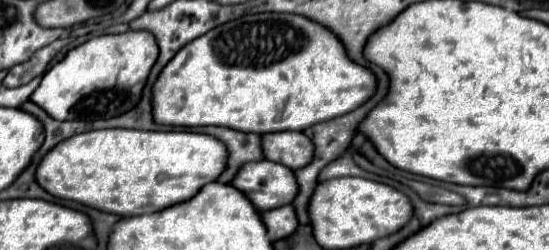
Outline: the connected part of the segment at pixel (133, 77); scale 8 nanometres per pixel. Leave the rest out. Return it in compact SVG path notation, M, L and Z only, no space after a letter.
M149 30L97 36L69 50L61 62L47 70L31 100L55 120L115 118L141 102L147 76L157 58L159 46Z

